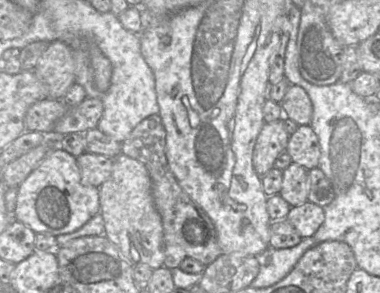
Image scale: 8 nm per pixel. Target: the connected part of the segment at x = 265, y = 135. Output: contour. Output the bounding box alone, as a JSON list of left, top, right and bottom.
[252,119,289,176]

